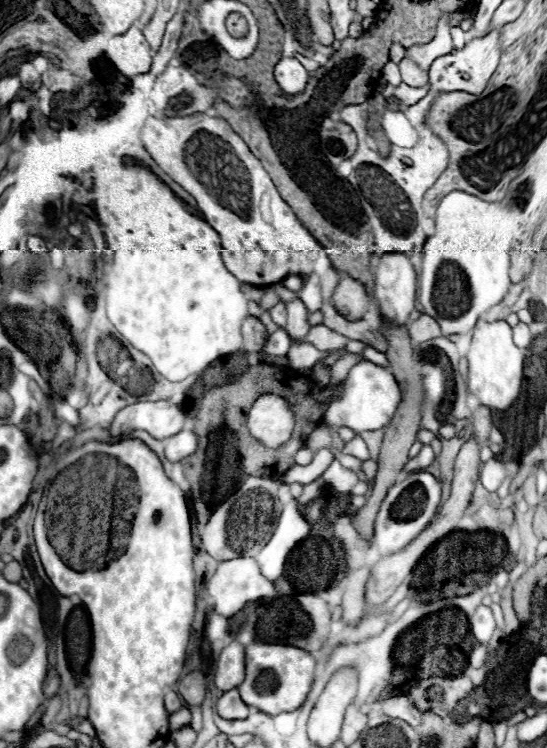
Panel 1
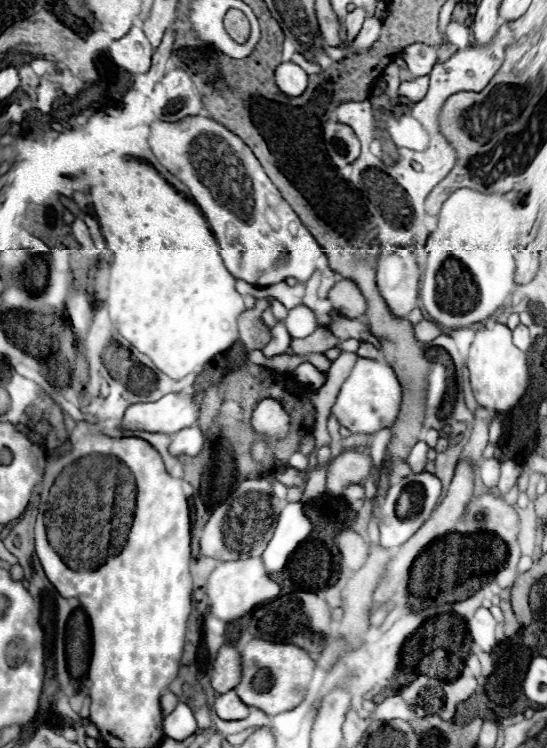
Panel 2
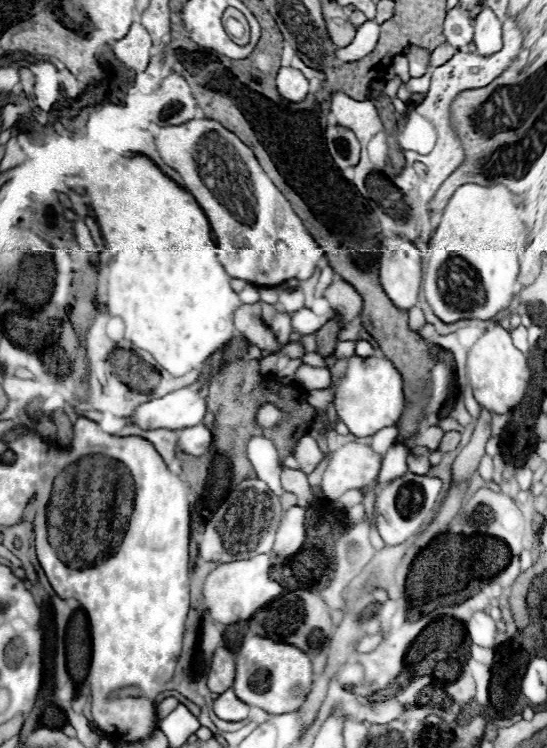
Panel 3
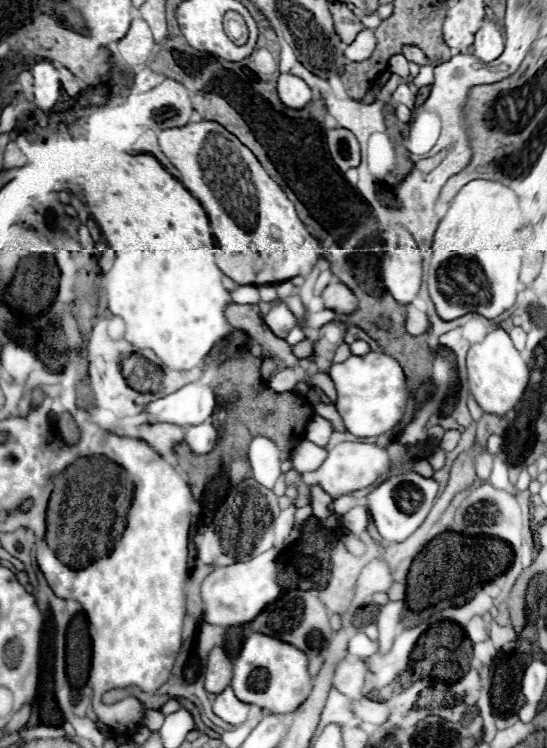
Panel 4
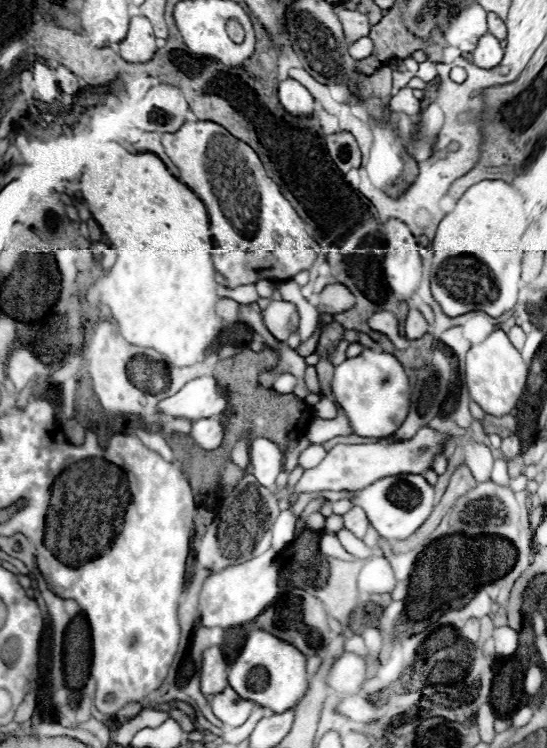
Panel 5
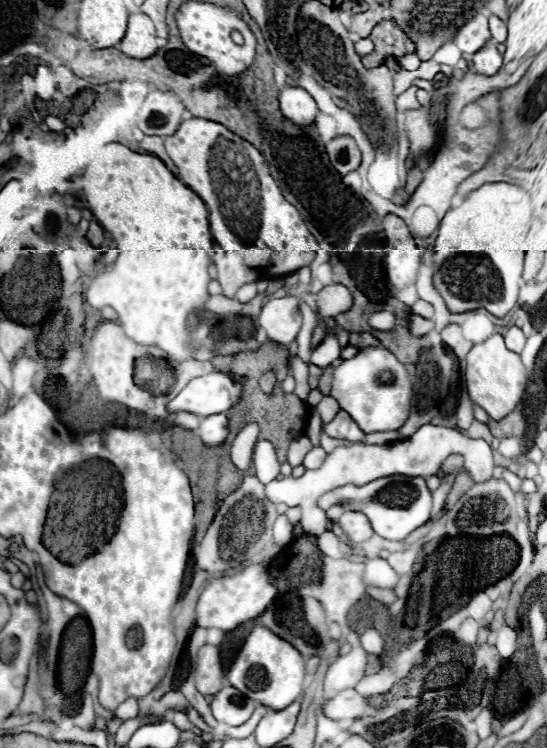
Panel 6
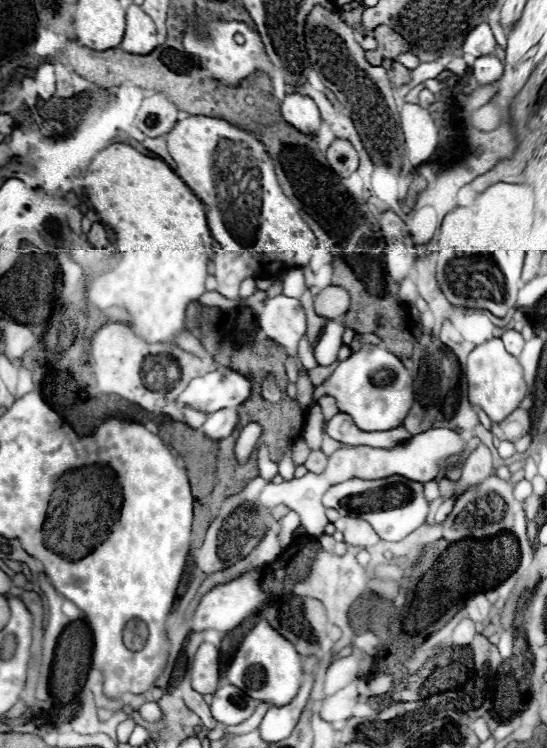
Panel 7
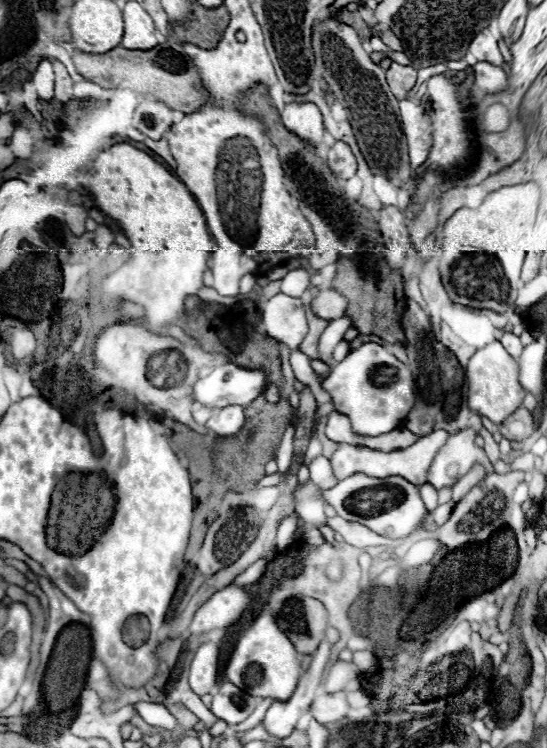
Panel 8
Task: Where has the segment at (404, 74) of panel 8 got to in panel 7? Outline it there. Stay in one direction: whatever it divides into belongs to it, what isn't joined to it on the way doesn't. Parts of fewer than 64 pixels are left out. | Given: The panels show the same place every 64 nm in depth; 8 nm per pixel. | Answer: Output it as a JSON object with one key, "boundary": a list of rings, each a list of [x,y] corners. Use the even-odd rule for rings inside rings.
{"boundary":[[[394,62],[392,70],[390,70],[390,80],[392,80],[394,84],[404,84],[404,82],[410,80],[410,70],[404,68],[400,62]]]}

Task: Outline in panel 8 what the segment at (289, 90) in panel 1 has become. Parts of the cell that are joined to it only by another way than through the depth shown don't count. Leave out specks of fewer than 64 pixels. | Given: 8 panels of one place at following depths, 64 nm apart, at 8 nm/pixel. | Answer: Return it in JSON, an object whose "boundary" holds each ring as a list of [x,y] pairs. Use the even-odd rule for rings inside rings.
{"boundary":[[[290,102],[282,110],[282,122],[292,130],[294,134],[300,134],[300,138],[308,138],[314,146],[320,144],[324,126],[322,126],[322,114],[316,104],[312,102]]]}

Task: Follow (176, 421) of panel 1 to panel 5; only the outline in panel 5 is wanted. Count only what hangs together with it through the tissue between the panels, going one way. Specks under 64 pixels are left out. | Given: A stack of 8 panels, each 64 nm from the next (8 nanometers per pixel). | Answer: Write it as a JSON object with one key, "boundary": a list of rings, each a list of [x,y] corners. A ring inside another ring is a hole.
{"boundary":[[[196,378],[188,382],[174,396],[158,402],[158,412],[172,418],[200,420],[210,418],[226,410],[226,394],[220,392],[220,386],[214,378]]]}

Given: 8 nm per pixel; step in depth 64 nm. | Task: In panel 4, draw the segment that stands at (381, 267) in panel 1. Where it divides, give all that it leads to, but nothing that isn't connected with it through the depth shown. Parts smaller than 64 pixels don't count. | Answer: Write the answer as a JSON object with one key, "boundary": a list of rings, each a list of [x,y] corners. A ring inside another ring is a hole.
{"boundary":[[[396,226],[382,234],[384,258],[382,258],[382,280],[386,290],[402,306],[408,306],[422,284],[422,256],[408,234],[408,230]]]}

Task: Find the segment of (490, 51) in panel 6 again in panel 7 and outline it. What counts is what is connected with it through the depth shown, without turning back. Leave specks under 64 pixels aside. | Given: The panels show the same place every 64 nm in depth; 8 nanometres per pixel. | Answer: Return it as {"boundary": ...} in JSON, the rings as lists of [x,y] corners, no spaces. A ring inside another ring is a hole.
{"boundary":[[[488,54],[488,56],[476,58],[472,70],[474,70],[476,80],[480,80],[480,84],[490,84],[496,78],[500,78],[500,74],[504,72],[504,64],[502,64],[502,60],[498,56]]]}

